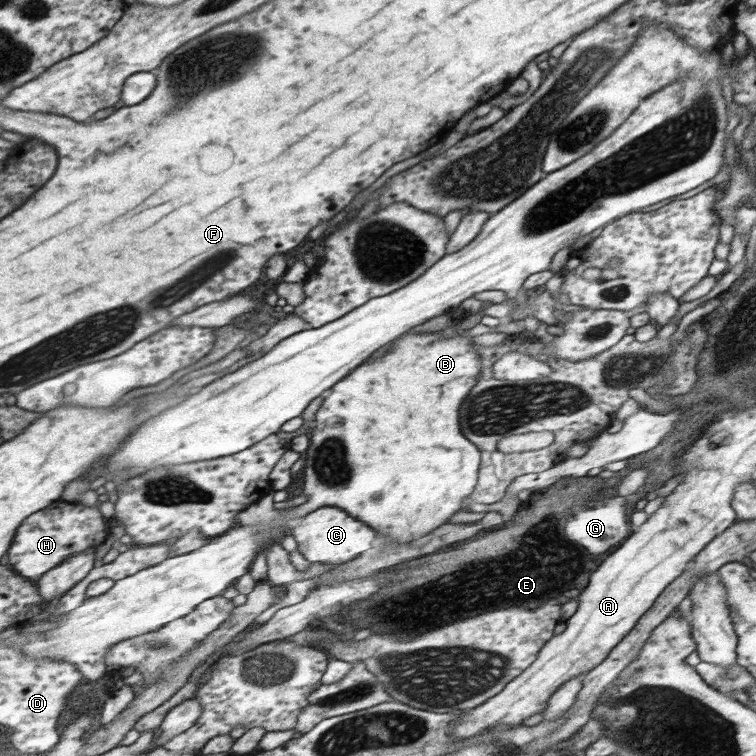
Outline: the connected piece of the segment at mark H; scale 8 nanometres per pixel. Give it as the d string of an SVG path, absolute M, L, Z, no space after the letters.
M65 498L59 500L51 508L33 514L17 530L17 540L13 540L13 548L9 550L13 569L29 580L38 581L45 573L52 571L71 556L101 546L109 536L109 522L99 514L97 504L85 506L78 502L67 503Z

